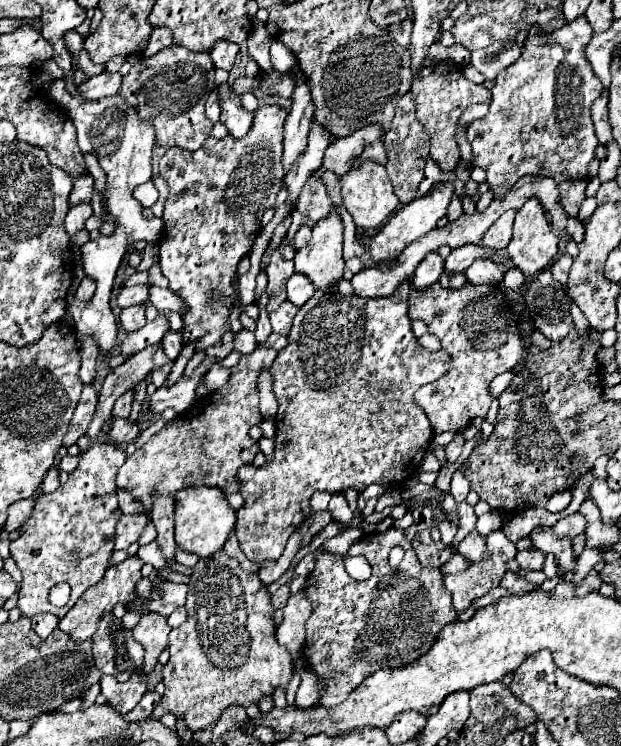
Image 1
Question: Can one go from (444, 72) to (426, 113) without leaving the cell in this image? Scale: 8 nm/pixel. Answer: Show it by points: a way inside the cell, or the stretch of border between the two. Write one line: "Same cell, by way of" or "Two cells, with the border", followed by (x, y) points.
Same cell, by way of (431, 93)

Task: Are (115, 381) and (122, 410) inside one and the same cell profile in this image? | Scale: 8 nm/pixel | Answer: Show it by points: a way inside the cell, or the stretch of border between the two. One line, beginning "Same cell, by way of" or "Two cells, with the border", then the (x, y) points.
Two cells, with the border (112, 416), (112, 410), (115, 401), (117, 401), (117, 399), (121, 397), (123, 393), (126, 393), (130, 390), (133, 391)

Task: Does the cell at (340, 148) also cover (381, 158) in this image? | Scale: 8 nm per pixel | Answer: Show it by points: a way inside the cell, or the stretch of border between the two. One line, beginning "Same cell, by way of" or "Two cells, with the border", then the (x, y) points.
Two cells, with the border (353, 168), (355, 161), (359, 160), (367, 145), (382, 140)

